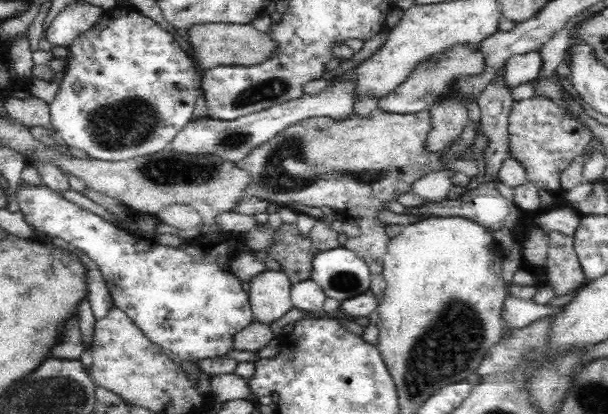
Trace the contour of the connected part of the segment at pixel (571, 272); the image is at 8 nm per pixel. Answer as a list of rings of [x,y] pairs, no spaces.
[[[557,230],[549,231],[546,237],[547,284],[553,288],[555,296],[562,296],[586,281],[584,269],[577,258],[573,237]]]

